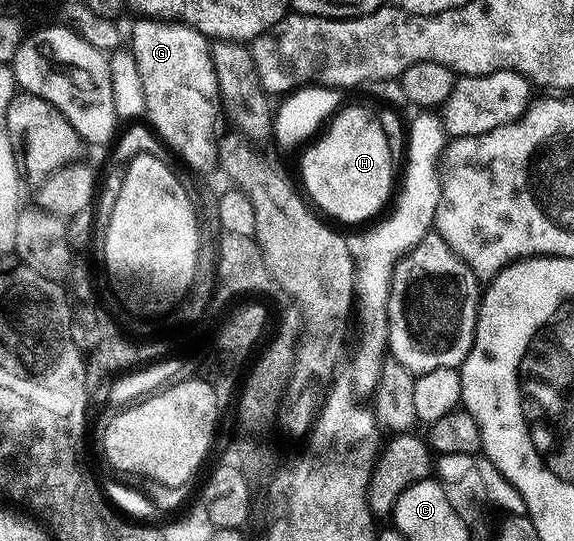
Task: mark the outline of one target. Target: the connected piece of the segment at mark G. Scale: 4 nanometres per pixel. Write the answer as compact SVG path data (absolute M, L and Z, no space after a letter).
M154 19L136 20L131 29L129 48L137 59L137 72L141 75L141 91L145 93L145 114L150 128L161 138L172 154L195 169L215 169L220 142L215 142L215 132L221 121L221 102L217 85L217 71L211 58L211 41L189 25Z

